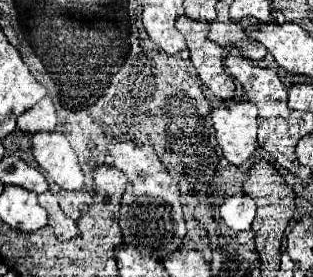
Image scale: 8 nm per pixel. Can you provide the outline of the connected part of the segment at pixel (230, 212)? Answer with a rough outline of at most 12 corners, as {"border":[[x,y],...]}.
{"border":[[246,193],[228,197],[220,215],[234,231],[250,229],[256,205]]}

